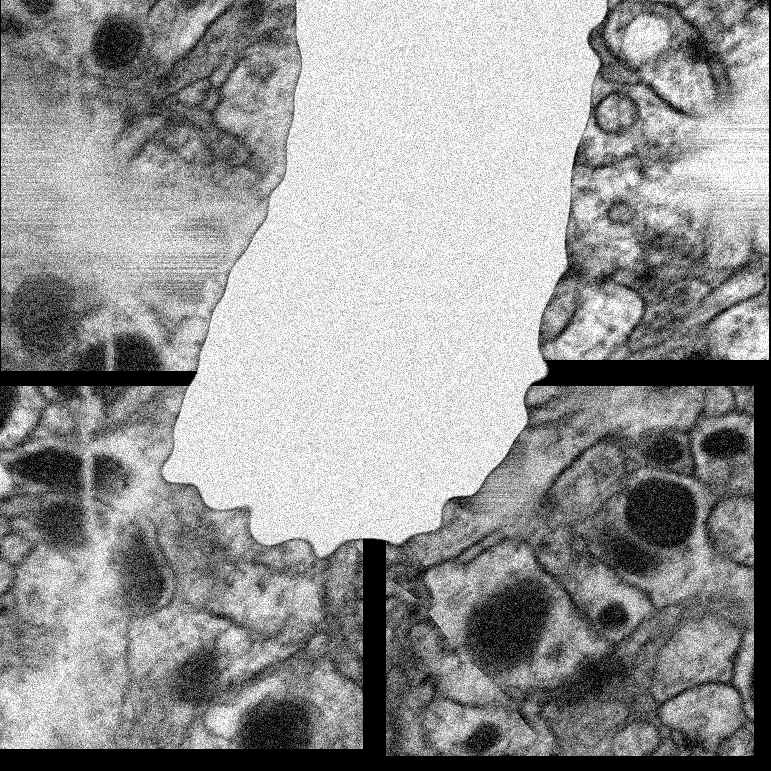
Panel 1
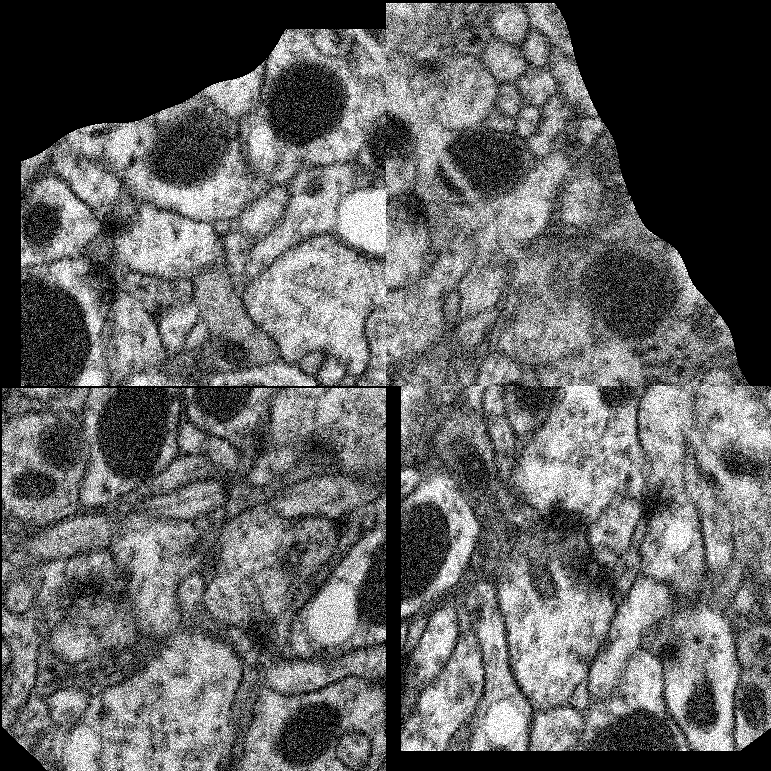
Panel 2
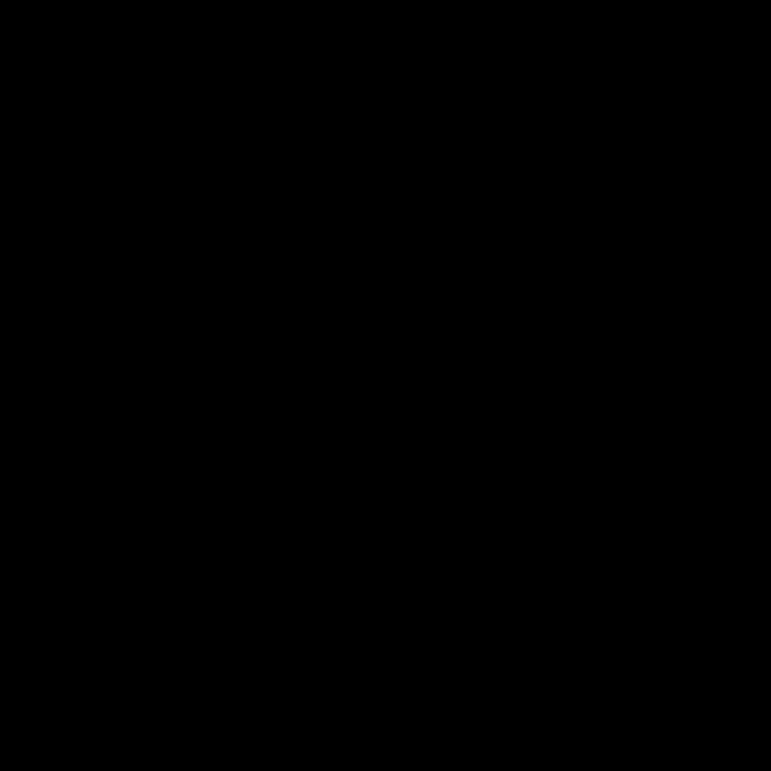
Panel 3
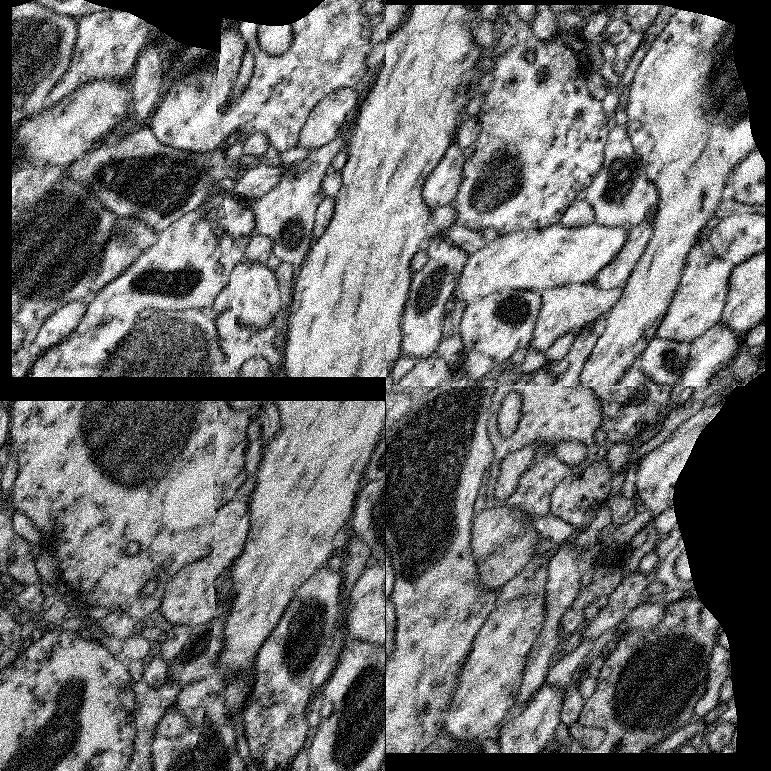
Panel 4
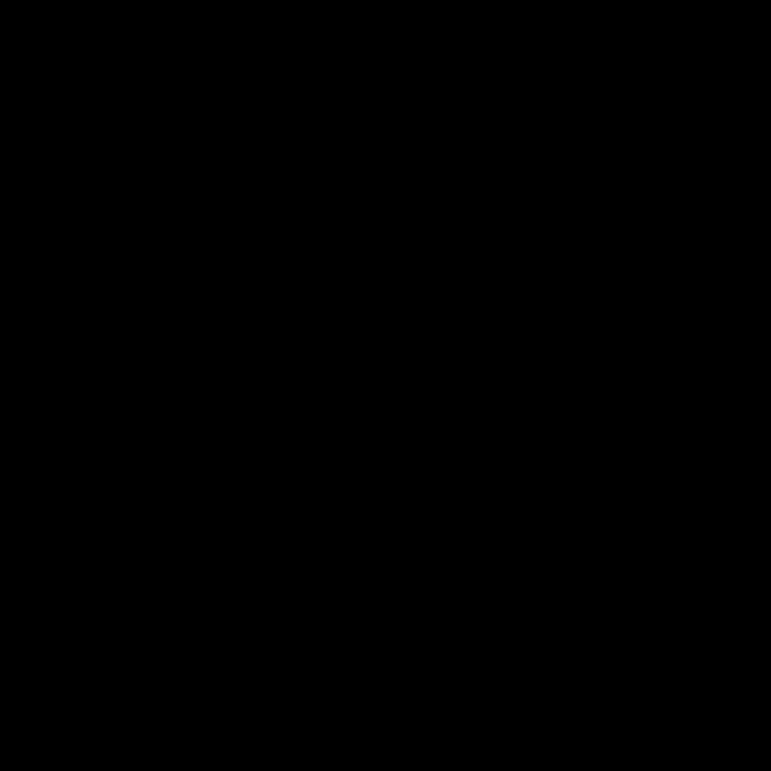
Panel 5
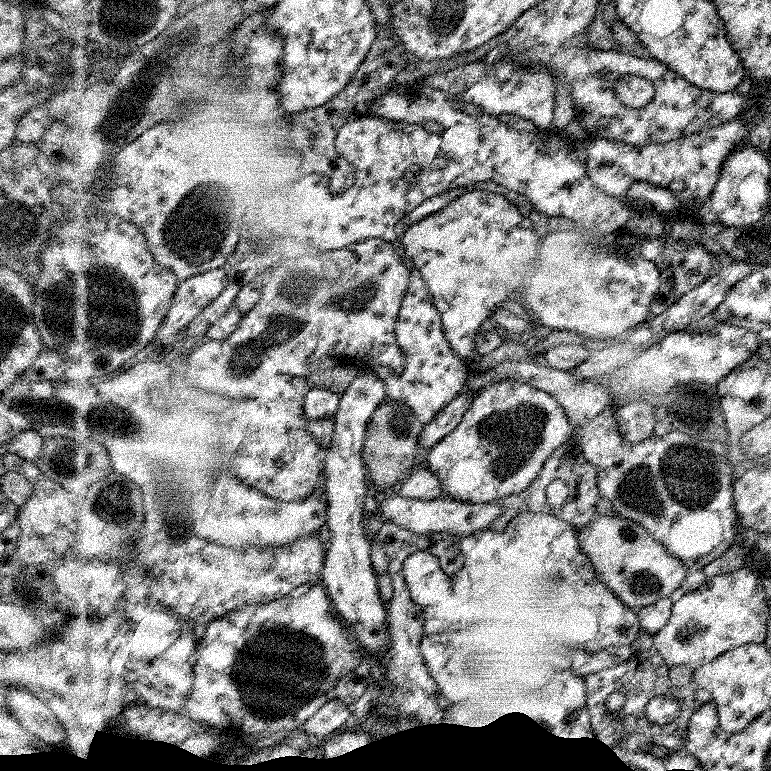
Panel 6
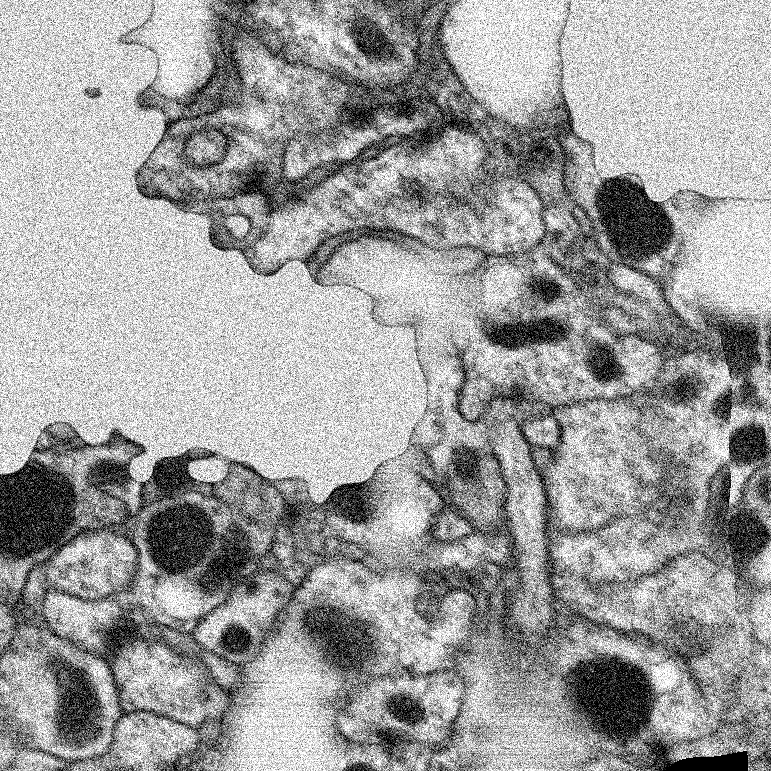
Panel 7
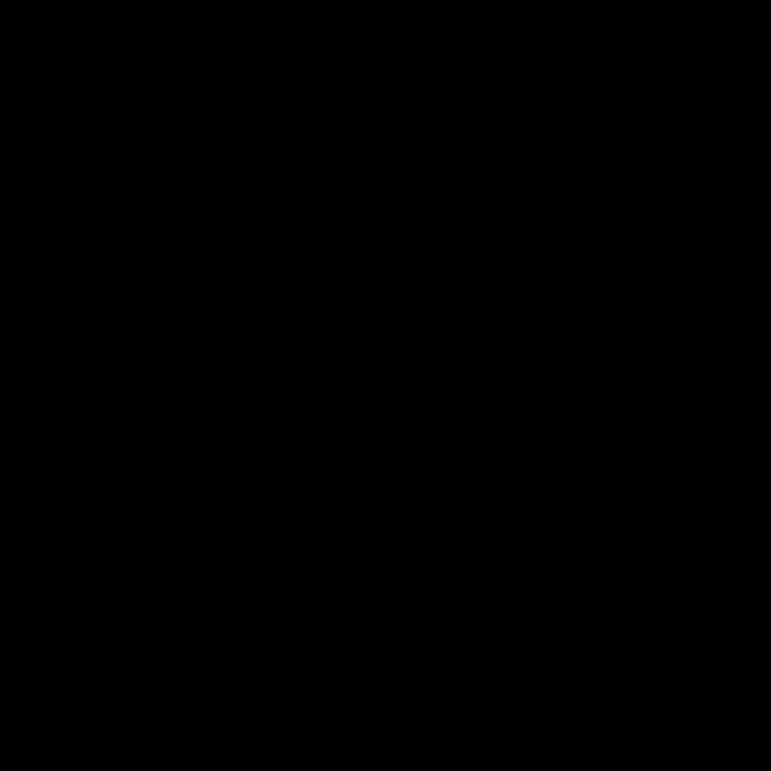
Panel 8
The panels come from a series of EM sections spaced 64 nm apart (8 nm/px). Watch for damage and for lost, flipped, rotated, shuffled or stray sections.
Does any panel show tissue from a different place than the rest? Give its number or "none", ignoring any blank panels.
4

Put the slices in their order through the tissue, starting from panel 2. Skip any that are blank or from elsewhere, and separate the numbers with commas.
2, 1, 7, 6

